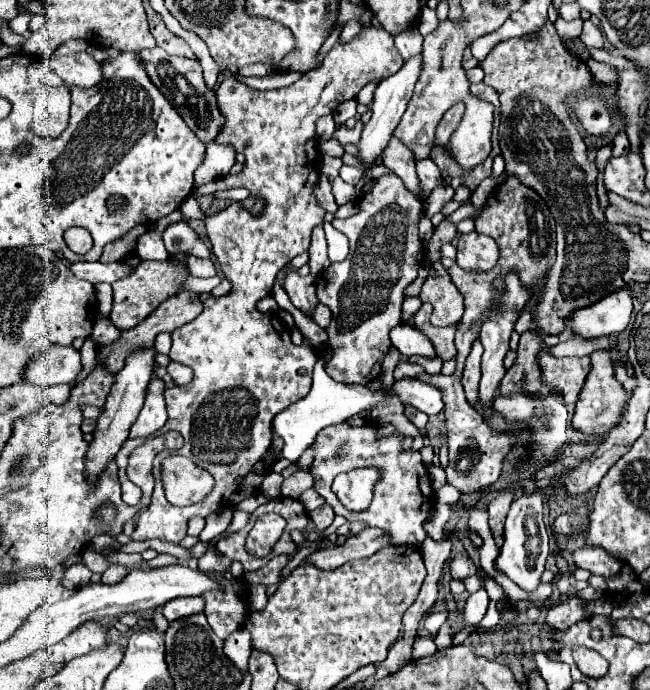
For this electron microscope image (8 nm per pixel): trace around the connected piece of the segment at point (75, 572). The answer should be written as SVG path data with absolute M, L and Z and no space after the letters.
M74 564L72 568L68 568L64 572L60 584L64 584L64 588L68 588L68 590L76 590L82 584L88 584L90 582L90 576L92 576L92 572L84 564Z

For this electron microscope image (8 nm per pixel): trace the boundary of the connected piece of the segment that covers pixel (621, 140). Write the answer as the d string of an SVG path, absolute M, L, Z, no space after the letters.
M620 132L616 138L614 138L614 148L612 148L612 156L624 156L624 152L630 152L630 142L626 138L624 132Z

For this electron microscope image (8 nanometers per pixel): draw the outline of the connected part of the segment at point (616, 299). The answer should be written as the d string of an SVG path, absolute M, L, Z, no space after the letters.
M624 288L604 296L592 306L576 310L566 320L566 326L572 330L572 334L582 338L612 336L628 326L630 314L632 314L632 296Z

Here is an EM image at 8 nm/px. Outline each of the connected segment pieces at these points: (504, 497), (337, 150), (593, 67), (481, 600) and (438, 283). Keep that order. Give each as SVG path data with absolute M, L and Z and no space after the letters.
M502 490L498 492L490 504L488 504L488 514L490 514L490 530L492 530L492 536L497 545L503 544L503 528L504 520L506 520L506 514L508 514L508 508L512 504L512 500L516 498L516 492L510 492L510 490Z
M326 140L322 146L320 146L322 154L328 154L328 156L342 156L344 154L344 148L338 144L338 140Z
M592 58L586 60L586 66L588 66L588 70L590 70L590 74L592 74L592 78L594 78L596 82L604 82L604 84L614 84L614 86L618 86L618 72L616 72L614 66L610 66L610 64L600 64L600 62L592 60Z
M480 588L478 592L470 594L464 608L462 608L462 620L464 626L478 626L486 614L489 598L486 590Z
M440 262L432 264L430 274L422 286L420 300L430 302L434 306L430 318L432 326L456 324L464 314L464 300L460 292L454 288L446 268Z

